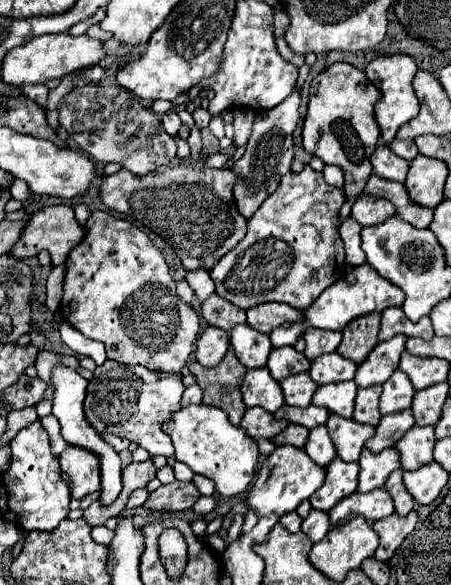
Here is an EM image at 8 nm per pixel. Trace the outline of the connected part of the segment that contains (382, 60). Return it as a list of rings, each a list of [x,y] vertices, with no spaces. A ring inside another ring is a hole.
[[[382,55],[382,57],[376,57],[372,59],[368,65],[366,65],[366,77],[380,89],[382,97],[380,101],[374,105],[374,117],[376,117],[376,123],[380,127],[380,143],[390,143],[396,135],[396,131],[408,123],[412,117],[416,117],[420,105],[418,105],[418,99],[414,97],[414,89],[412,89],[412,79],[416,75],[418,67],[414,63],[412,57],[402,57],[402,55]]]

